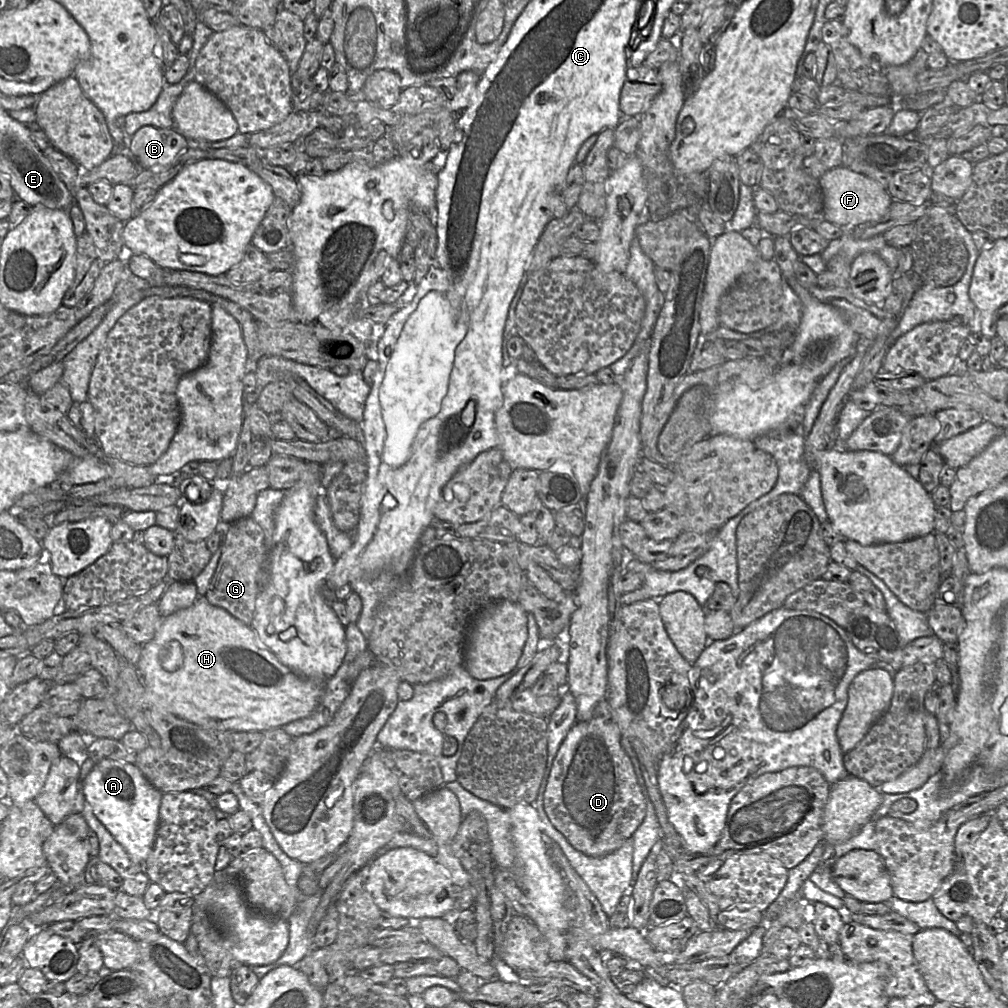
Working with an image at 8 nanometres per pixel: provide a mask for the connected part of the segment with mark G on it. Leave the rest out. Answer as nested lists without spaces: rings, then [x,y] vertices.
[[[245,517],[226,526],[223,551],[204,597],[210,604],[225,609],[244,624],[250,625],[256,598],[261,590],[257,584],[257,574],[267,559],[265,535],[257,522]]]

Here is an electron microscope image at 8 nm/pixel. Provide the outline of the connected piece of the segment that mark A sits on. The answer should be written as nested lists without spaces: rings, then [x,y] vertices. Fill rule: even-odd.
[[[109,759],[95,764],[82,786],[85,799],[97,819],[135,863],[143,864],[155,841],[163,794],[134,764]]]

